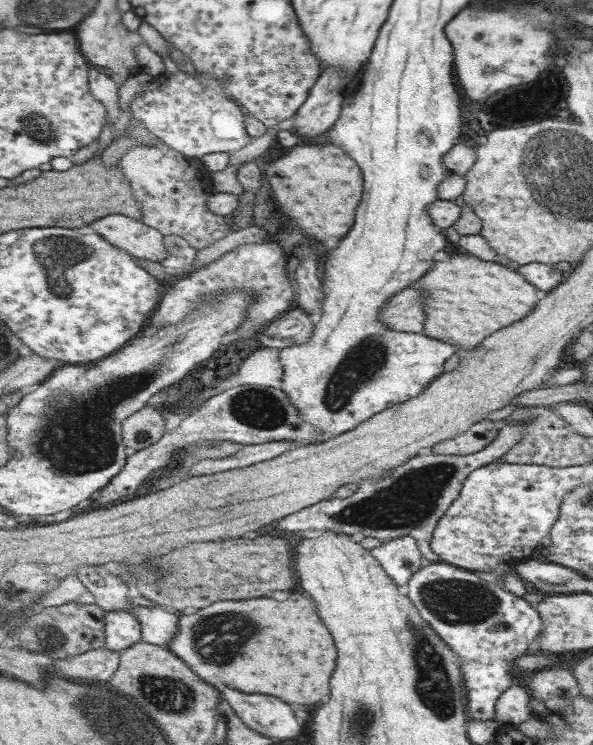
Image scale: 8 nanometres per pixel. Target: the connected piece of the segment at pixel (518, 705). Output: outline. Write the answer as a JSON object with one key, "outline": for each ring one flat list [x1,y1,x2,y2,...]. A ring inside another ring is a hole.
{"outline":[[517,685,508,688,496,703,496,723,509,723,519,725,532,718,532,713,527,706,528,691]]}

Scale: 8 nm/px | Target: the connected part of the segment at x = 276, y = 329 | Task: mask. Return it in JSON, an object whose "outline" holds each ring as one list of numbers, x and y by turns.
{"outline":[[295,306,291,312,286,312,279,319,272,320,259,336,263,346,278,350,287,349,289,346,305,344,313,329,314,324,308,319,304,310]]}

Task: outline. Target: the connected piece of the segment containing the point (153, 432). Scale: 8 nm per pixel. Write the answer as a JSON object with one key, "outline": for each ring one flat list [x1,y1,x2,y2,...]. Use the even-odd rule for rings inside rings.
{"outline":[[145,406,124,420,124,444,135,451,155,445,163,434,166,434,165,418,158,406]]}

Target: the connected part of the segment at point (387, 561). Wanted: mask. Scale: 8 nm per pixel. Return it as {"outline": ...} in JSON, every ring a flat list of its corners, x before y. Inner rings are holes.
{"outline":[[405,535,382,542,369,552,379,561,379,565,391,580,402,589,411,575,415,575,421,569,422,556,417,543,415,539]]}

